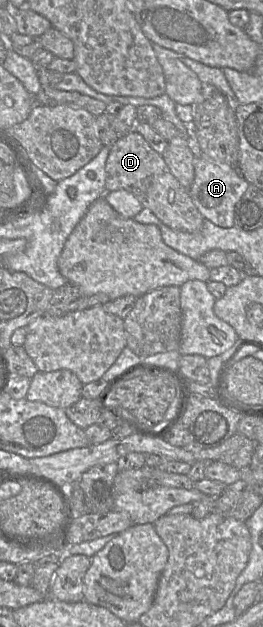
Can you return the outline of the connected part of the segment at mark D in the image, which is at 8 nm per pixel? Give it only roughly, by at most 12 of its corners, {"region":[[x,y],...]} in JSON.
{"region":[[132,130],[112,146],[107,192],[127,190],[176,231],[205,218]]}

